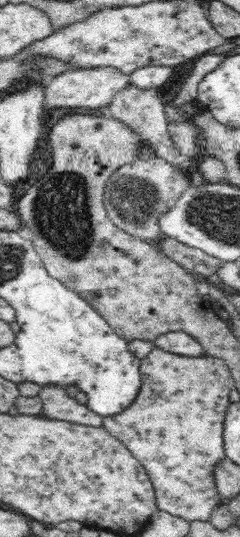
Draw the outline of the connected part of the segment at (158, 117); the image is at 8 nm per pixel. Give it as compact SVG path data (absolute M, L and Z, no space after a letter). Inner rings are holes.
M129 85L123 89L121 93L117 93L117 95L113 97L113 101L111 101L111 105L109 105L109 111L111 111L113 120L121 122L127 130L131 130L141 141L149 142L154 148L155 154L173 166L173 168L180 173L182 179L187 179L195 183L200 181L197 171L197 160L180 154L180 152L175 149L175 146L173 146L173 142L169 140L169 133L167 132L167 123L169 120L167 119L164 105L157 94L157 90L139 91L139 89L133 89Z

